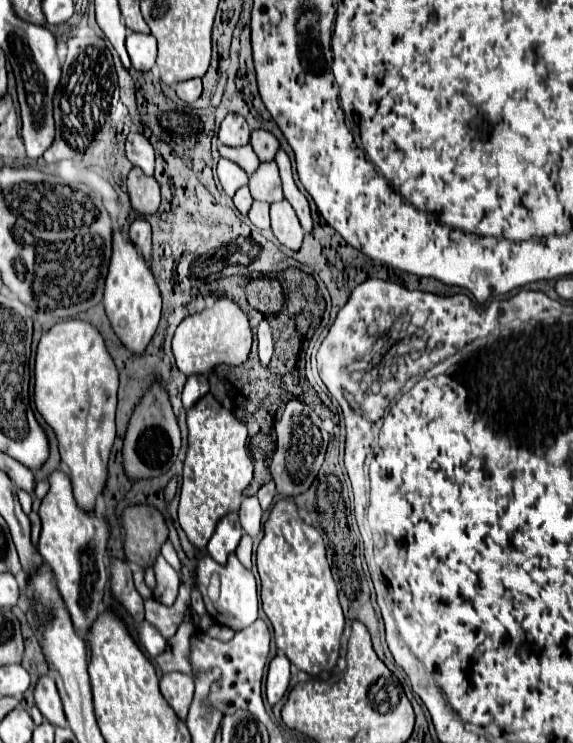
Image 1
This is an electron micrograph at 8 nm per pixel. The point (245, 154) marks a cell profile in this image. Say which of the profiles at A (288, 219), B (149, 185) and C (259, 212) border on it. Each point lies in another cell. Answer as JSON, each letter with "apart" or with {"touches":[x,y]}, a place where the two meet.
{"A":"apart","B":"apart","C":"apart"}

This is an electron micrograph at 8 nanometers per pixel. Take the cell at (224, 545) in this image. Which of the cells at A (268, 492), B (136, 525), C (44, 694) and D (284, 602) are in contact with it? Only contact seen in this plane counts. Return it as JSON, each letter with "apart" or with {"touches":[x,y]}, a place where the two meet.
{"A":"apart","B":"apart","C":"apart","D":"apart"}

